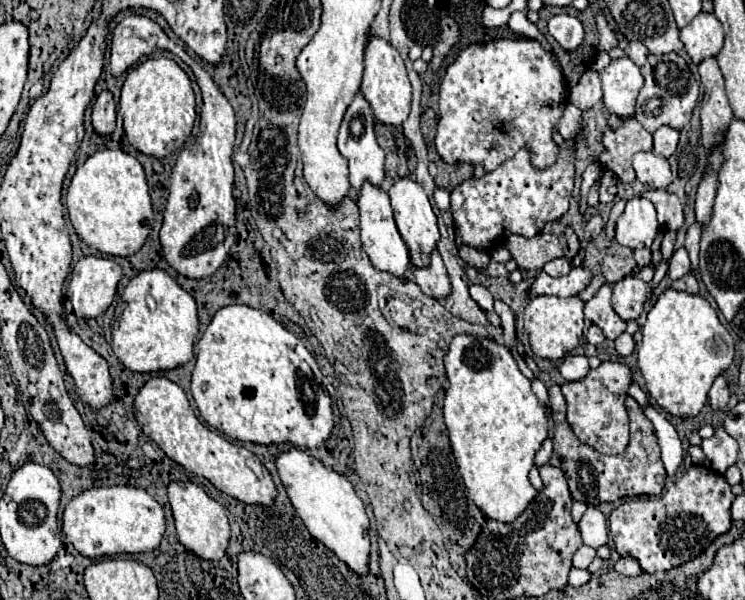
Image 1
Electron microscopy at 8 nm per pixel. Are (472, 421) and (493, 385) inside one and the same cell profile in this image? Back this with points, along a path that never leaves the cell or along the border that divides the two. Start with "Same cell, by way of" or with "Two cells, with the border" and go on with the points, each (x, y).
Same cell, by way of (482, 416)

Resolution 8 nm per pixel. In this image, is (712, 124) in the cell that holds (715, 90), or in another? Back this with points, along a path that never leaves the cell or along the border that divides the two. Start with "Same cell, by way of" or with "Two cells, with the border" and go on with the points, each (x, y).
Same cell, by way of (713, 117)

